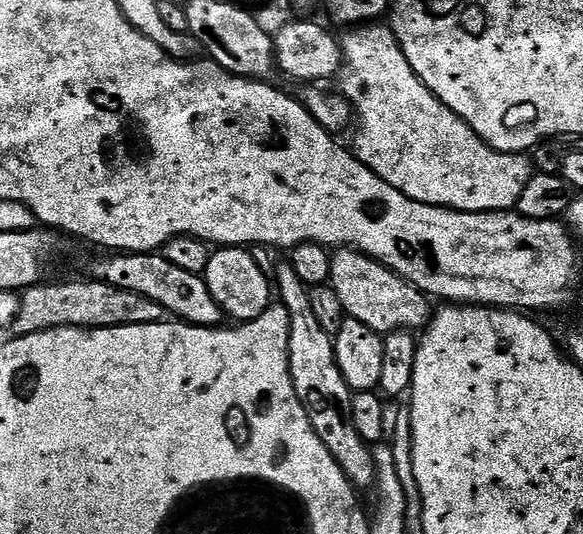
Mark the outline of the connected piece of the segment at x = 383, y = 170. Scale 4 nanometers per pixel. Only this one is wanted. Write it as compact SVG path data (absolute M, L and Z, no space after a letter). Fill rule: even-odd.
M386 23L360 24L344 32L343 67L337 81L338 91L350 102L358 120L353 128L355 157L389 186L422 204L454 208L456 212L514 209L533 175L528 157L490 148L458 114L438 100L409 66Z

